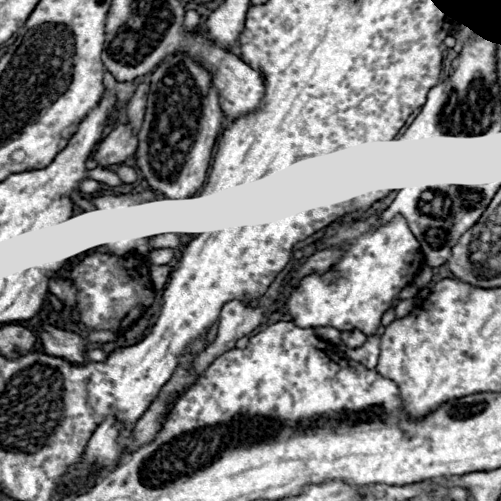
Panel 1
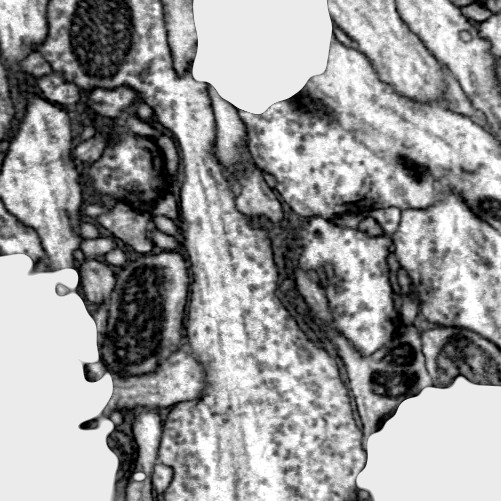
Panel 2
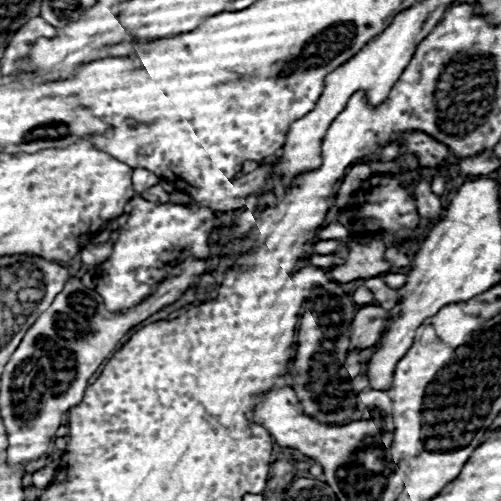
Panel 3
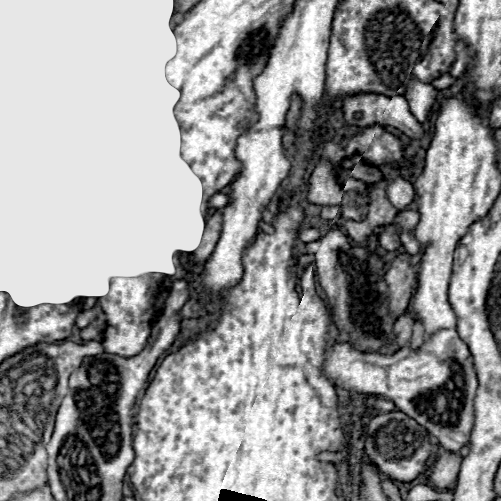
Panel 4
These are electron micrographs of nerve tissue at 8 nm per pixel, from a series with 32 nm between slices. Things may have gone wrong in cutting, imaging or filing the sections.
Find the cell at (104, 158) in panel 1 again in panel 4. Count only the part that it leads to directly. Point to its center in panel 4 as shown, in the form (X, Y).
(401, 280)

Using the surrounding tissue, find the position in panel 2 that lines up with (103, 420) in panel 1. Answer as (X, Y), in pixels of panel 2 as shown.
(173, 52)

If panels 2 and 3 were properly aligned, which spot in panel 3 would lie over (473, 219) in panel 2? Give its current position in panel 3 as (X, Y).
(64, 148)

